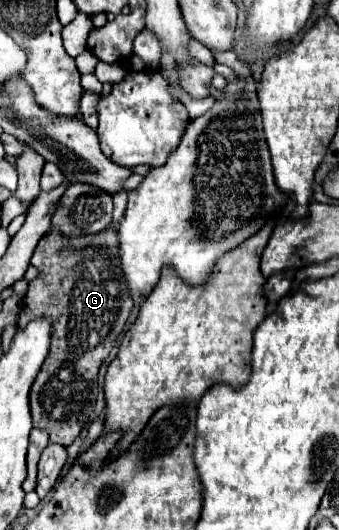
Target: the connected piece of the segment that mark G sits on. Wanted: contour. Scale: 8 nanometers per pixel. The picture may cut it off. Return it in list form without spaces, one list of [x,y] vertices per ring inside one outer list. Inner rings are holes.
[[[110,226],[110,230],[98,234],[64,238],[60,230],[52,228],[44,240],[38,242],[32,266],[36,266],[42,276],[28,284],[18,326],[24,328],[38,318],[46,318],[52,324],[50,352],[30,390],[32,422],[36,428],[50,432],[50,442],[70,446],[94,410],[100,364],[112,352],[134,306],[122,274],[118,230]],[[68,246],[72,246],[72,254],[60,256]]]

